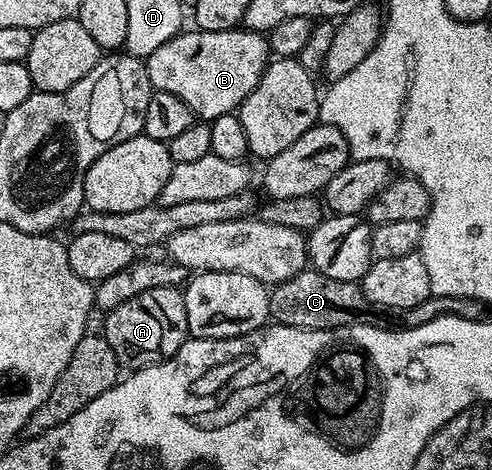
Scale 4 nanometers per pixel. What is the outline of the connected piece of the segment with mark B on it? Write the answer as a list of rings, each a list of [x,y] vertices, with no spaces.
[[[238,27],[227,31],[182,31],[151,56],[144,58],[150,86],[178,96],[194,118],[210,123],[217,117],[240,110],[243,99],[255,91],[271,54],[266,34]]]

